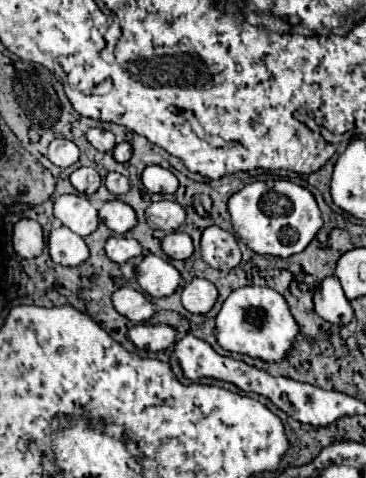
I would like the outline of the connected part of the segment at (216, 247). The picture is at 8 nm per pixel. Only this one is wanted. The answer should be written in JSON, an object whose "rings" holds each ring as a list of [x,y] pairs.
{"rings":[[[219,226],[205,228],[201,236],[201,256],[215,270],[233,270],[241,262],[241,250],[235,236]]]}

